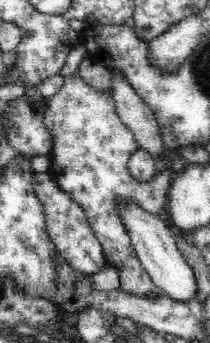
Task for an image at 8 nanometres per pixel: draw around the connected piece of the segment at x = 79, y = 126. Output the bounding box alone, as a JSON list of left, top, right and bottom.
[45,71,170,296]

